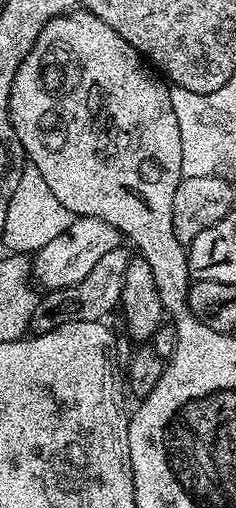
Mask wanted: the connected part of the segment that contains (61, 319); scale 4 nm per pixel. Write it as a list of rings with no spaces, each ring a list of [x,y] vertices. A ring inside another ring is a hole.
[[[120,246],[109,250],[93,270],[81,282],[73,286],[56,288],[38,297],[33,318],[31,319],[30,331],[38,334],[57,330],[57,326],[65,326],[69,322],[103,322],[118,307],[121,298],[121,286],[125,280],[125,266],[129,266],[132,258],[130,251],[126,252],[126,247]]]

